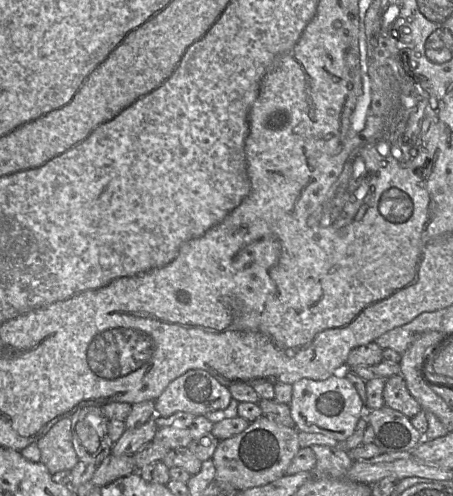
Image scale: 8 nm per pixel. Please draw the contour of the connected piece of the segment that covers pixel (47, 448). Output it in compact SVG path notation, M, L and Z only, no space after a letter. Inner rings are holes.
M65 417L36 442L41 453L41 462L52 475L61 470L72 470L79 462L72 442L71 426L71 418Z

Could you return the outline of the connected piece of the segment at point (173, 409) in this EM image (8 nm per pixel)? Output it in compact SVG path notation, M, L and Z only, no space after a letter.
M190 369L171 381L155 400L156 416L169 417L177 412L194 416L228 407L232 396L222 385L203 369Z

